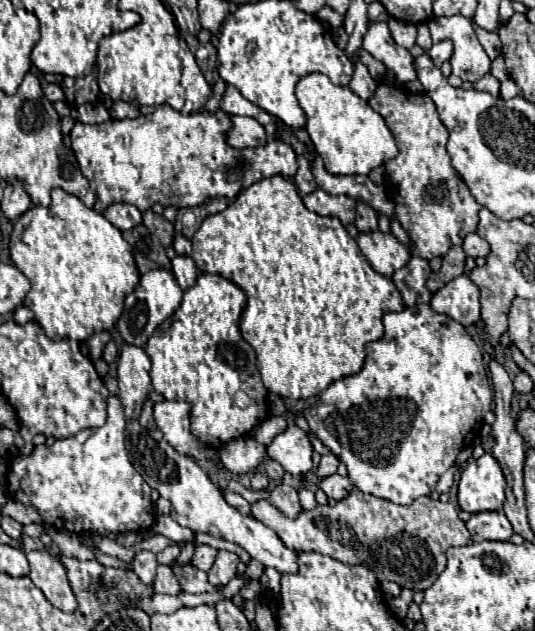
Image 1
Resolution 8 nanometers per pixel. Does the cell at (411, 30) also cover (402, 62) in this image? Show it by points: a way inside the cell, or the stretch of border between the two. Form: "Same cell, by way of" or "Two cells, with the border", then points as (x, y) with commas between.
Two cells, with the border (388, 22), (395, 43), (410, 50)

